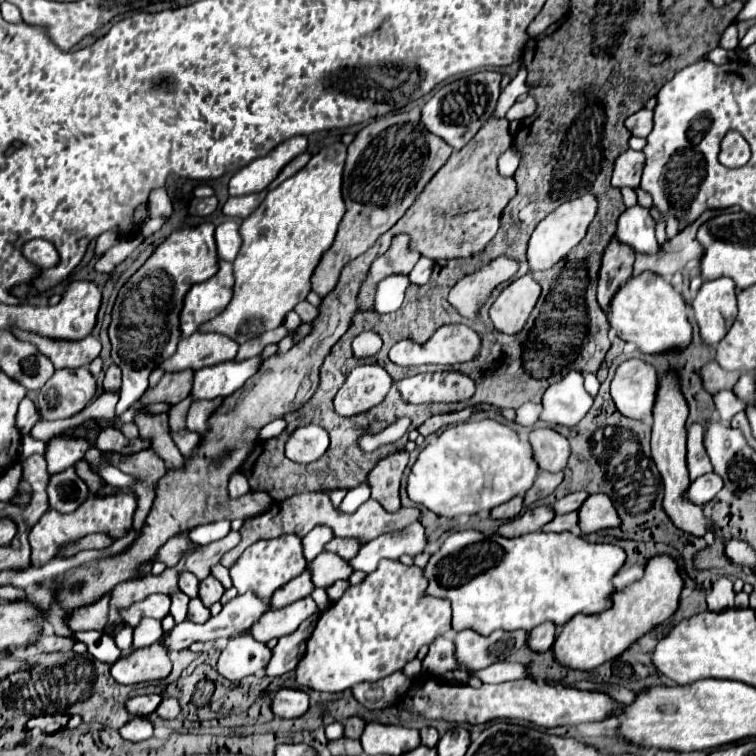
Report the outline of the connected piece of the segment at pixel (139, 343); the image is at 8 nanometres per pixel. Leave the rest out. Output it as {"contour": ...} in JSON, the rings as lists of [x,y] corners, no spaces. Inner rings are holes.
{"contour":[[[212,223],[184,227],[174,231],[142,265],[142,269],[138,269],[120,289],[108,329],[112,341],[112,361],[122,369],[122,387],[116,415],[122,415],[132,403],[138,401],[138,397],[148,387],[150,373],[164,359],[176,353],[176,345],[182,337],[180,311],[184,297],[192,285],[204,283],[216,275],[218,261]]]}

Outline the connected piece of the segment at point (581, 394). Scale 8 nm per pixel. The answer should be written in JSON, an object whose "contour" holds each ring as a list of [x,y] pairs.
{"contour":[[[570,371],[562,381],[550,385],[542,395],[540,421],[548,425],[574,427],[592,407],[592,397],[584,389],[580,371]]]}

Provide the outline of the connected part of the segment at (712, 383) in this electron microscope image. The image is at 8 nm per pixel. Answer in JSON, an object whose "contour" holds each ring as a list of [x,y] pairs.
{"contour":[[[710,361],[700,369],[700,377],[702,377],[702,385],[708,393],[718,393],[722,389],[732,389],[736,385],[736,381],[740,379],[740,373],[724,371],[722,367],[718,367],[718,363]]]}

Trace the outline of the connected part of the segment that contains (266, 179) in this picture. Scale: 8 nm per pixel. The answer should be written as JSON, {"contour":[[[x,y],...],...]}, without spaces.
{"contour":[[[290,137],[276,145],[266,157],[254,159],[230,179],[230,195],[248,195],[266,189],[280,173],[280,169],[296,155],[306,151],[306,137]]]}

